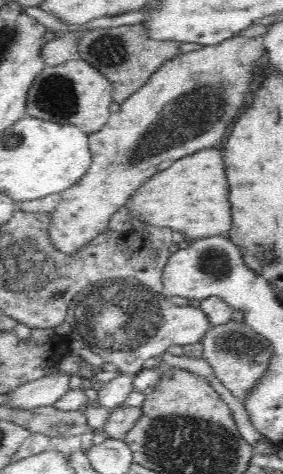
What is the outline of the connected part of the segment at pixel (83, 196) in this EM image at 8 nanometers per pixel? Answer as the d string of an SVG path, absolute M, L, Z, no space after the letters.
M263 36L256 38L243 38L243 37L233 37L223 41L219 45L207 45L203 46L201 49L194 50L192 52L187 52L177 55L177 57L171 58L169 61L165 61L161 65L161 69L157 69L153 75L149 78L149 81L139 88L139 91L132 93L121 105L118 112L113 112L108 117L107 123L103 126L103 129L97 131L97 133L88 134L89 149L91 150L91 155L93 156L93 161L91 161L90 169L87 174L75 185L72 185L69 189L65 189L60 194L62 195L62 200L59 202L57 209L51 212L51 221L48 227L49 237L51 243L63 253L78 253L79 249L86 247L87 243L95 239L99 234L105 232L108 227L107 224L111 219L111 215L115 211L119 210L121 206L126 204L126 201L136 192L136 189L144 184L147 180L154 176L157 172L159 163L163 161L177 161L182 157L189 156L193 153L197 153L202 149L215 148L221 144L221 139L225 137L227 133L227 127L233 123L235 117L239 117L241 111L245 112L246 109L251 106L247 101L249 101L249 93L256 89L256 83L262 77L263 63L267 61L267 50L263 43Z

